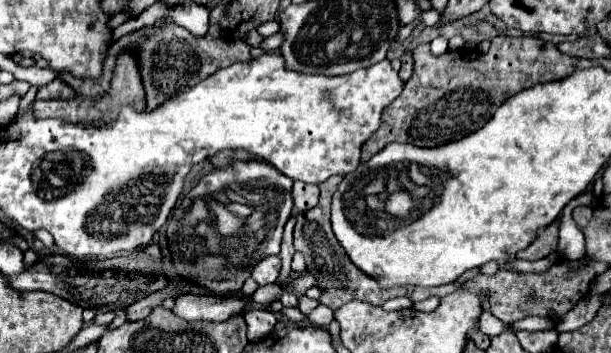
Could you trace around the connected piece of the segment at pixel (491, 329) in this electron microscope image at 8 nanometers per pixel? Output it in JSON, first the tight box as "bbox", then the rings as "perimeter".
{"bbox":[476,310,510,336],"perimeter":[[[482,310],[480,322],[476,324],[476,328],[478,328],[480,332],[484,332],[486,336],[494,336],[494,334],[500,334],[500,332],[510,330],[508,324],[506,324],[506,322],[500,322],[498,318],[494,318],[494,316],[490,314],[490,310]]]}

